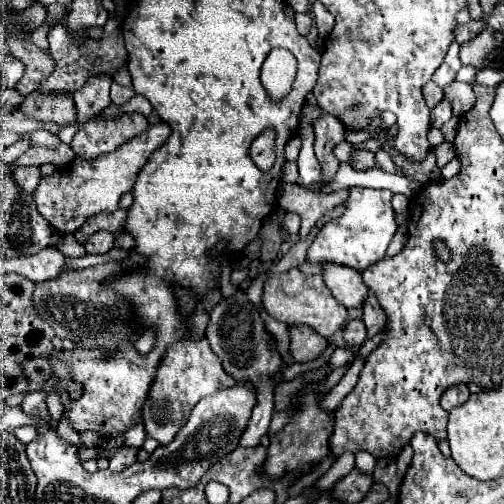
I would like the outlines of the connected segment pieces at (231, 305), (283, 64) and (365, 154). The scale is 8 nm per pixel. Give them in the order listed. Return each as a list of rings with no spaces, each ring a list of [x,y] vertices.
[[[238,291],[232,297],[224,297],[214,311],[210,313],[210,323],[206,329],[206,339],[212,347],[212,351],[222,359],[224,369],[236,379],[238,371],[244,373],[244,377],[250,377],[258,389],[258,403],[252,411],[252,417],[240,437],[240,447],[256,447],[260,445],[260,437],[268,433],[268,425],[274,413],[274,385],[270,383],[270,375],[282,367],[282,359],[278,351],[268,349],[268,333],[264,329],[264,323],[256,311],[256,307],[246,299],[244,291]]]
[[[274,49],[264,61],[260,81],[274,101],[280,101],[292,89],[296,75],[296,59],[286,49]]]
[[[356,148],[354,155],[354,169],[357,171],[366,171],[375,166],[375,153],[365,148]]]

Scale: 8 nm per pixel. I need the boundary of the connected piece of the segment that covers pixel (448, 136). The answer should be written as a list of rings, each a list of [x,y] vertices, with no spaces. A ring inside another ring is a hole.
[[[452,115],[444,125],[442,125],[442,135],[444,135],[444,141],[448,141],[448,143],[452,143],[452,139],[456,137],[456,129],[458,129],[458,117],[456,115]]]

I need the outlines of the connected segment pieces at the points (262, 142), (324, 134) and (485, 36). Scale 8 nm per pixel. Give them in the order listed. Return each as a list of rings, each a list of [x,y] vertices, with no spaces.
[[[260,133],[250,145],[250,157],[260,171],[268,171],[274,165],[274,137],[272,133]]]
[[[324,115],[322,119],[318,119],[314,123],[314,133],[316,133],[316,141],[314,141],[316,159],[320,161],[320,165],[324,169],[324,177],[334,179],[340,163],[336,161],[332,149],[336,143],[340,143],[344,139],[344,125],[338,117]]]
[[[486,27],[476,39],[472,39],[470,43],[464,43],[460,49],[460,59],[462,65],[472,65],[476,71],[484,69],[484,59],[486,55],[496,47],[496,39],[494,39],[494,27]]]

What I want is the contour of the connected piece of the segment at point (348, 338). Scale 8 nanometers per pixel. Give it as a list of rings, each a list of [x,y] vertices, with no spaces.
[[[350,321],[344,329],[344,341],[350,349],[358,349],[366,341],[366,329],[362,321]]]

